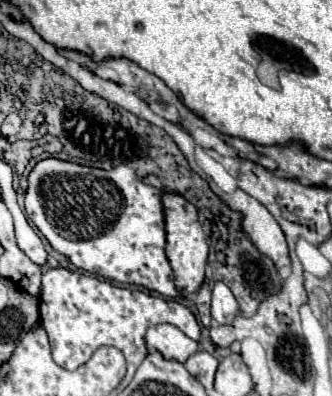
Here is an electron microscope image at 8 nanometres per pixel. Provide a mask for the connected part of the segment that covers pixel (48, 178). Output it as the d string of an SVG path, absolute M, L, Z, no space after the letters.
M48 157L38 161L28 175L24 207L28 219L38 227L38 231L58 253L66 255L74 267L124 285L146 287L150 291L158 291L160 295L174 299L178 291L174 287L174 275L164 253L166 233L160 197L162 191L142 183L136 177L134 169L128 165L118 165L110 171L104 171Z

